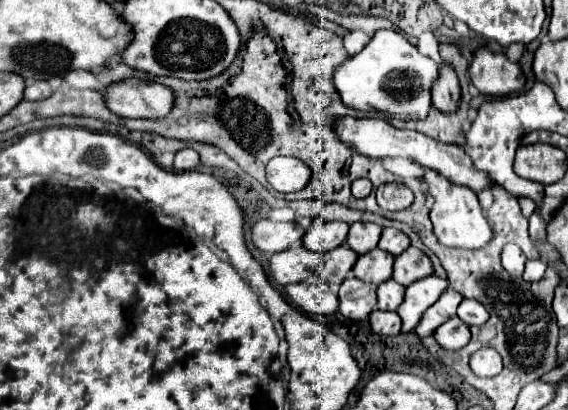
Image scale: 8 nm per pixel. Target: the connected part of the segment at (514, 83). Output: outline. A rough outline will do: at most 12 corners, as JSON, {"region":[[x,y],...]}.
{"region":[[479,47],[471,83],[485,95],[519,93],[525,75],[505,53]]}

